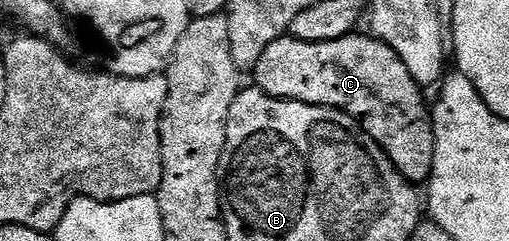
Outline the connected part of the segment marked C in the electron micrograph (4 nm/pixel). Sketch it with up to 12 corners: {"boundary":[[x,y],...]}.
{"boundary":[[369,33],[273,40],[272,99],[347,113],[408,183],[435,163],[431,107]]}

